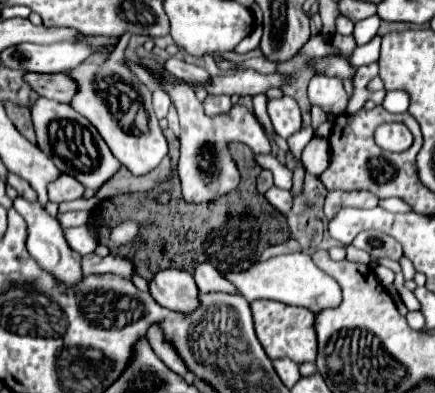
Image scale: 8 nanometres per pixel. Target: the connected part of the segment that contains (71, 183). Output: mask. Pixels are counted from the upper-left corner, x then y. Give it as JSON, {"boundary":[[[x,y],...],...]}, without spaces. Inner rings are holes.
{"boundary":[[[63,174],[63,176],[59,176],[59,180],[55,180],[55,184],[51,184],[49,200],[55,204],[61,204],[61,202],[83,198],[83,192],[85,192],[83,184],[79,184],[75,178]]]}

